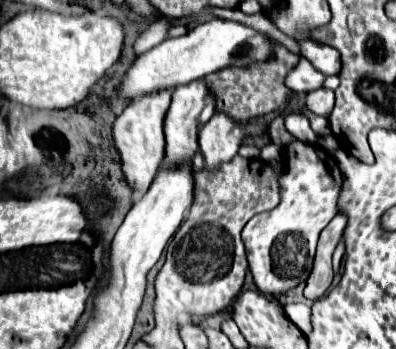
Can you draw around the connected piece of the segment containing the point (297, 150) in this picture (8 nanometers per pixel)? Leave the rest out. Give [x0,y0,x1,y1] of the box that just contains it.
[240,140,342,296]

